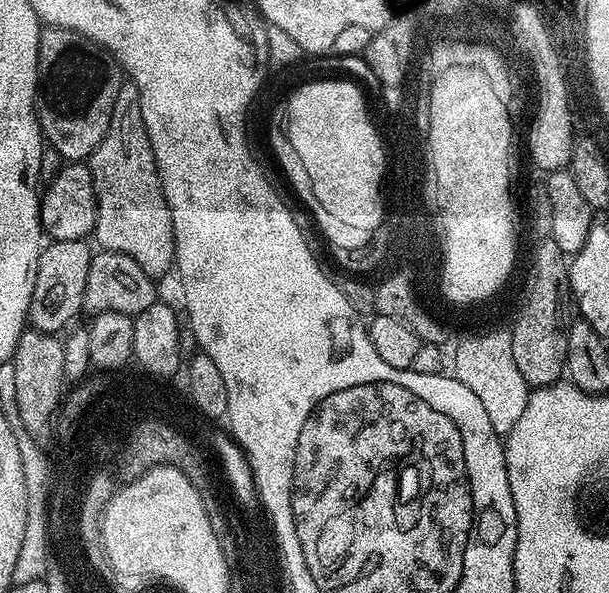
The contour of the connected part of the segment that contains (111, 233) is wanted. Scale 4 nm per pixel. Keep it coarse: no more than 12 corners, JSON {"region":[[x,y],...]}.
{"region":[[136,85],[91,153],[93,238],[151,279],[174,267],[172,213]]}

